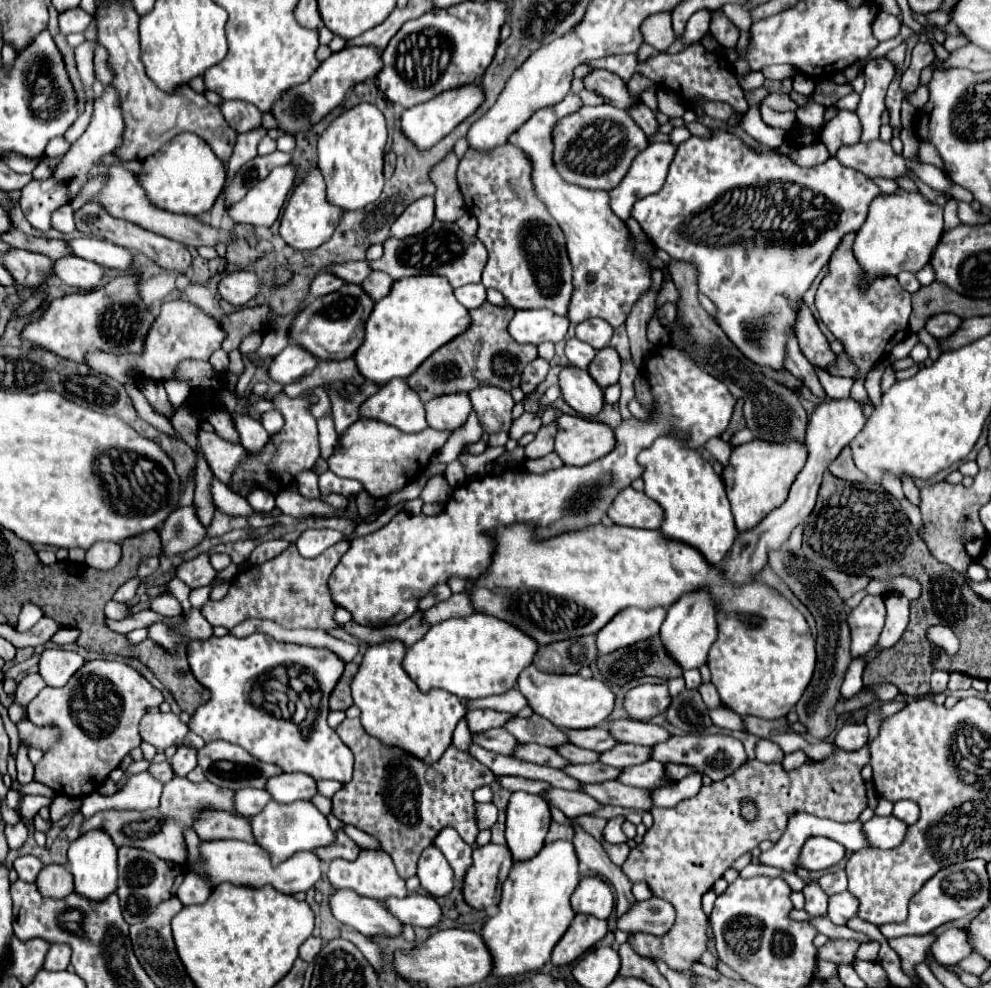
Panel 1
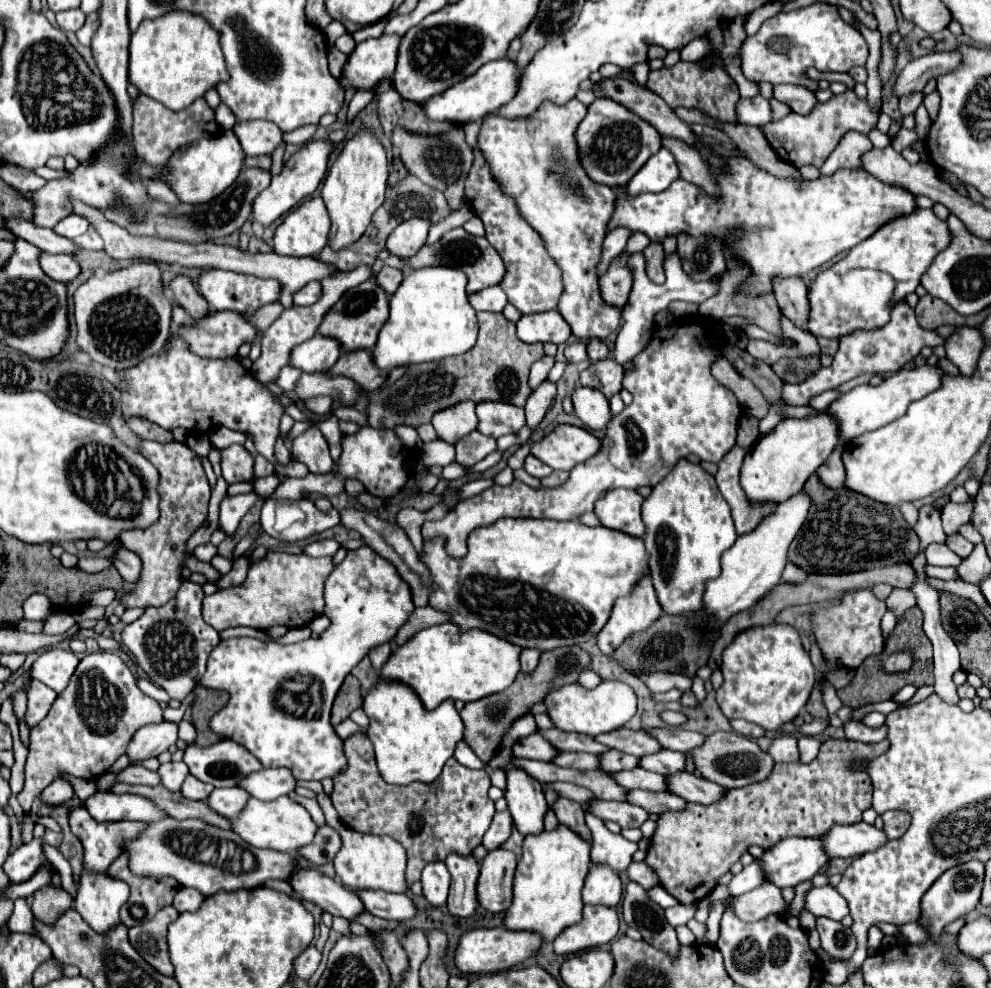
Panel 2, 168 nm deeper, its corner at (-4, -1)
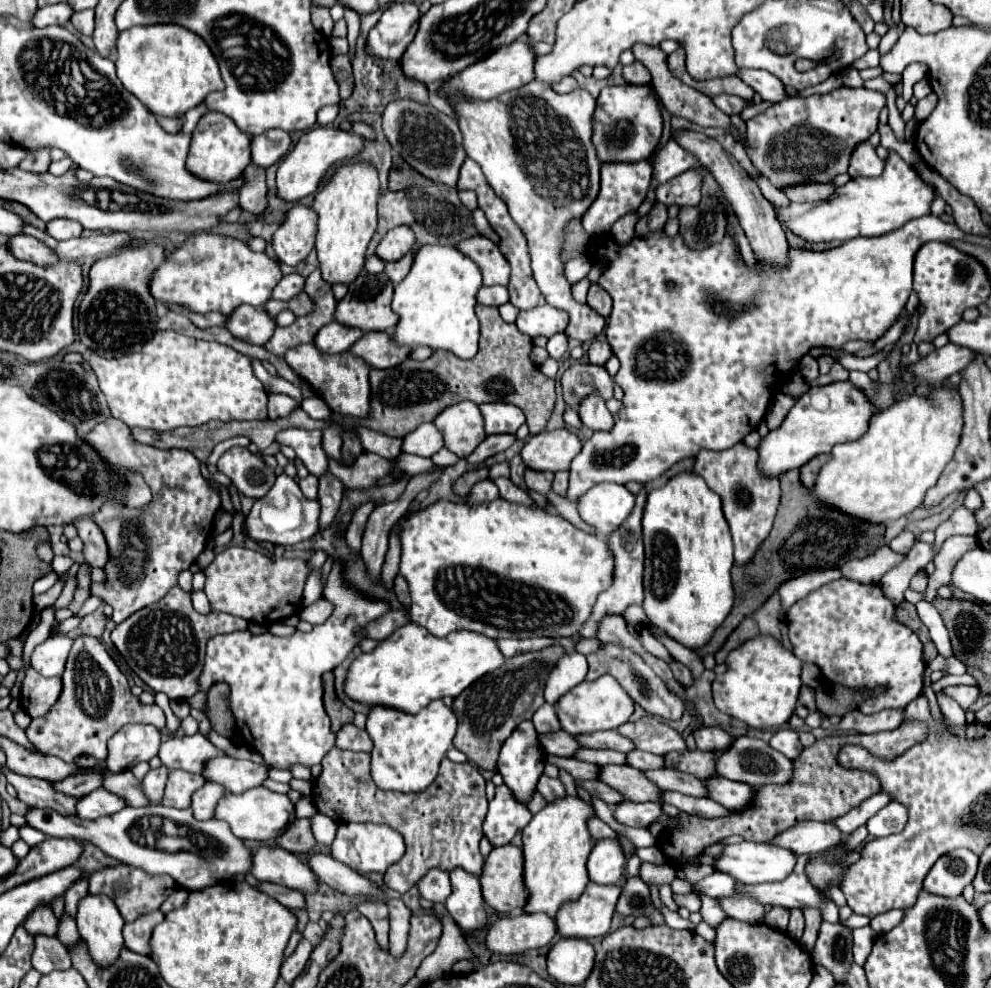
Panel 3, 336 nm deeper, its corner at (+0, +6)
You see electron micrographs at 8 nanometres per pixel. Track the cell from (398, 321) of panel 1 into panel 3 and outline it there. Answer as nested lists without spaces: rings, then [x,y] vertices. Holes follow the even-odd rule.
[[[423,245],[413,261],[409,275],[395,285],[393,311],[401,317],[393,339],[397,345],[445,349],[461,359],[471,359],[477,353],[479,319],[475,315],[477,291],[483,287],[481,269],[463,255],[457,247]]]

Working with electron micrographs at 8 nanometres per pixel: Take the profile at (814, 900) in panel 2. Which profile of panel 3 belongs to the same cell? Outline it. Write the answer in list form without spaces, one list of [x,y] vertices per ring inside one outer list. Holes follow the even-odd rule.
[[[799,855],[793,873],[791,873],[785,881],[777,881],[777,883],[761,883],[761,885],[735,885],[733,895],[735,895],[735,897],[749,897],[749,899],[761,903],[763,907],[765,907],[765,905],[771,905],[771,907],[783,907],[783,909],[817,907],[817,909],[821,909],[825,921],[829,921],[829,923],[841,923],[851,930],[869,925],[871,921],[869,917],[857,914],[853,914],[847,920],[841,921],[841,919],[839,919],[839,909],[837,909],[837,905],[835,905],[831,899],[823,897],[823,895],[809,883],[809,879],[807,879],[807,875],[805,875],[805,863],[807,863],[807,857],[805,857],[805,855]]]

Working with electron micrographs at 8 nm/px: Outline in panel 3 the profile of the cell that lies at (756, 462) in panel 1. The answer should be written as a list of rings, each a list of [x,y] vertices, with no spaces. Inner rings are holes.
[[[837,381],[829,385],[815,385],[803,397],[797,399],[793,409],[787,413],[783,425],[771,431],[759,445],[759,469],[765,475],[779,477],[789,469],[799,469],[811,457],[819,453],[829,453],[837,443],[859,439],[869,425],[869,417],[879,413],[879,409],[855,389],[851,381]]]

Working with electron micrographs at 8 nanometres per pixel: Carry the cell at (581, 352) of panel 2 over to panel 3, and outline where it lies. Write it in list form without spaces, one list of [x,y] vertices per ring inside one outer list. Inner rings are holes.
[[[563,333],[549,337],[547,353],[549,353],[553,359],[563,359],[563,357],[567,355],[567,337],[565,337]]]

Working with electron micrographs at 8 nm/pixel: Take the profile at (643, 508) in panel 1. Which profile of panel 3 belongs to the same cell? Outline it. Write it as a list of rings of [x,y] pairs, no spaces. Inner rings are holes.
[[[601,483],[589,489],[577,501],[577,511],[587,525],[597,529],[599,537],[609,537],[635,507],[635,495],[623,485]]]

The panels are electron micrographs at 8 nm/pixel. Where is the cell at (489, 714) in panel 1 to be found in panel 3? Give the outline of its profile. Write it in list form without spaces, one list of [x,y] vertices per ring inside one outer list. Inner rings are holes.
[[[523,721],[503,743],[499,755],[497,771],[521,803],[531,799],[545,765],[545,751],[537,737],[533,723]]]

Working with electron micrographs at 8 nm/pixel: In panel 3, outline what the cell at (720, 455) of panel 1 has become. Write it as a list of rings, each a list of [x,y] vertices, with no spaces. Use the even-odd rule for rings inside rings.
[[[743,443],[733,445],[725,451],[701,451],[695,457],[693,473],[701,475],[711,491],[715,491],[721,497],[723,503],[723,515],[729,523],[733,543],[735,543],[735,563],[739,567],[749,565],[759,549],[759,545],[765,541],[773,527],[773,519],[777,513],[781,487],[777,477],[763,475],[757,467],[759,453],[755,449],[745,447]]]

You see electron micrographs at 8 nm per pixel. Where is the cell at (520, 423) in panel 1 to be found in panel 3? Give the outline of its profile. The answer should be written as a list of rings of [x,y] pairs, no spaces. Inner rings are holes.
[[[489,435],[489,437],[485,437],[485,441],[467,457],[467,461],[469,461],[471,465],[483,463],[487,457],[493,457],[495,453],[509,449],[513,443],[515,443],[515,435]]]

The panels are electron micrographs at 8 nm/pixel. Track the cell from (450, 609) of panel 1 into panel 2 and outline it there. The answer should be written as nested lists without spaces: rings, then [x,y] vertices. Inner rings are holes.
[[[429,606],[415,608],[415,612],[409,616],[407,624],[397,632],[393,642],[397,646],[403,646],[409,638],[413,638],[423,628],[429,628],[429,626],[435,626],[441,622],[449,622],[449,616],[445,616],[445,612],[437,612],[437,608],[429,608]]]

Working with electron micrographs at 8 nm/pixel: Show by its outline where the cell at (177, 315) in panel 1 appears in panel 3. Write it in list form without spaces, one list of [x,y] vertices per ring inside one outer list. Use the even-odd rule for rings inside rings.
[[[241,305],[229,315],[227,329],[237,339],[245,339],[253,345],[265,345],[275,329],[275,319],[261,307],[253,309],[249,305]]]

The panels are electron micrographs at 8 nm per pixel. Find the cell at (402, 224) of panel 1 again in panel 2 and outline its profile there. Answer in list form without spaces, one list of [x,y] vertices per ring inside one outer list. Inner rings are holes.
[[[415,216],[413,220],[397,226],[387,238],[387,250],[395,256],[413,256],[427,240],[427,232],[431,228],[429,220],[421,220]]]

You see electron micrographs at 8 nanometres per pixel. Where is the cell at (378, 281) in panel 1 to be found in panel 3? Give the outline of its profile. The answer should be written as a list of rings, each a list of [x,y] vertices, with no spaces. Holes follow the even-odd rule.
[[[409,251],[409,253],[407,253],[405,257],[401,257],[399,261],[385,265],[385,273],[389,275],[389,279],[391,279],[393,285],[397,285],[399,281],[405,279],[405,275],[409,273],[409,269],[411,269],[411,265],[413,265],[413,255],[415,255],[415,253]]]

